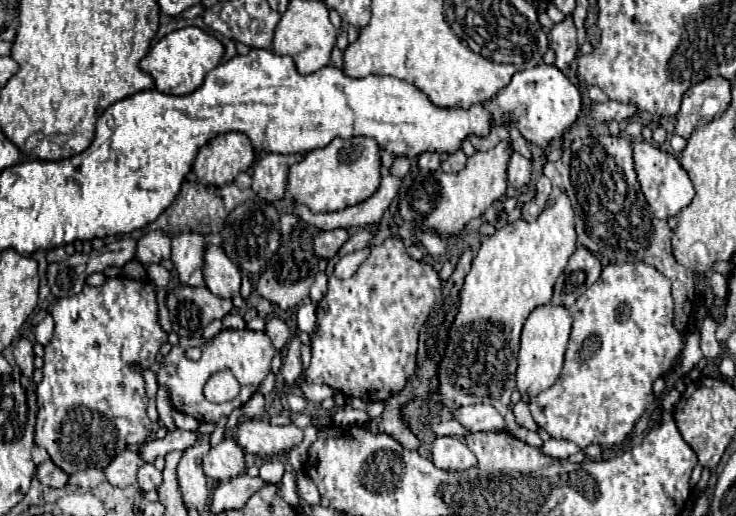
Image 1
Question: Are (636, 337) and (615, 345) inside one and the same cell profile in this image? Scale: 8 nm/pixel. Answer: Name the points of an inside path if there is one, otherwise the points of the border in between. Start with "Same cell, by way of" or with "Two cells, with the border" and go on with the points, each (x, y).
Same cell, by way of (624, 337)

